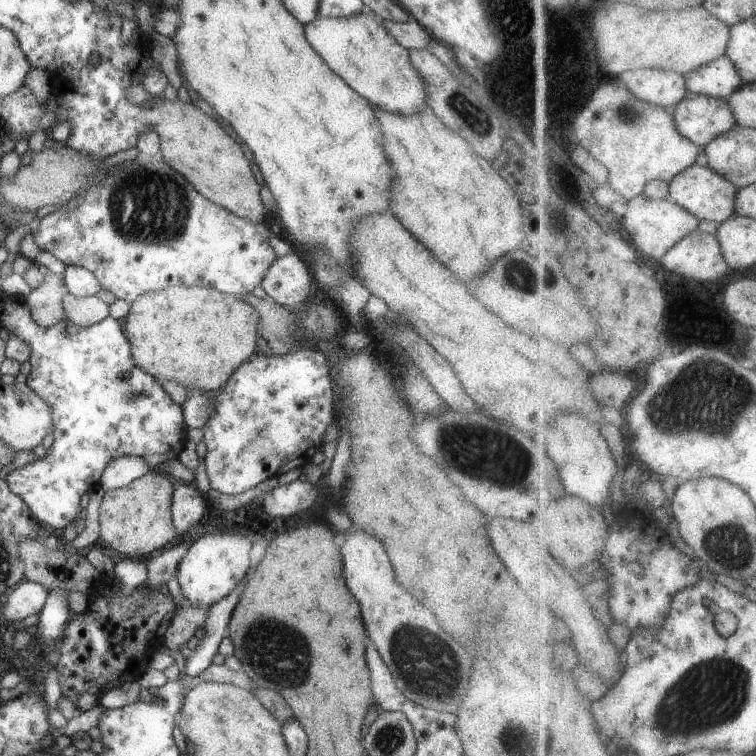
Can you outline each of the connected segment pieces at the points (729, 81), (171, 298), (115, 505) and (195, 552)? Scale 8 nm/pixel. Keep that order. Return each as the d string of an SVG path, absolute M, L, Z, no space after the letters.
M727 54L710 64L689 72L686 76L688 88L692 93L727 100L745 85L735 60L732 60L732 57Z
M208 287L164 288L143 294L130 304L130 312L122 322L122 330L130 343L131 353L138 368L154 376L159 382L176 382L197 393L222 388L230 375L257 353L260 314L246 304L242 297L224 294Z
M148 472L116 490L105 491L100 505L100 538L124 556L146 558L176 537L171 500L175 480L161 472Z
M224 532L224 534L209 534L196 540L184 554L178 564L176 577L181 588L184 601L189 606L214 606L221 598L232 594L238 584L250 574L252 542L250 538L238 532Z

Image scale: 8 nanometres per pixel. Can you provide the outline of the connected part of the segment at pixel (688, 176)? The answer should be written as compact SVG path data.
M696 163L686 168L684 172L680 172L671 183L672 200L680 204L682 208L687 208L688 212L695 213L700 220L714 220L720 226L736 215L736 198L739 195L739 188L734 182L728 180L728 177L722 176L709 165L703 166Z

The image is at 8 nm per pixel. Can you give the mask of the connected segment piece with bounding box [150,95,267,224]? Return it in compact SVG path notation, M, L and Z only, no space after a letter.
M163 95L151 96L150 102L154 105L154 97L163 98L158 100L156 108L158 112L164 116L164 122L158 126L152 126L151 130L160 136L160 152L162 152L163 161L181 174L192 186L210 202L230 210L232 214L244 216L246 220L252 220L254 224L260 224L266 218L267 210L264 208L262 198L260 198L260 183L256 181L252 169L245 159L245 146L241 146L232 139L226 130L216 122L208 114L204 113L200 107L193 103L186 103L176 98L176 100L168 100Z

